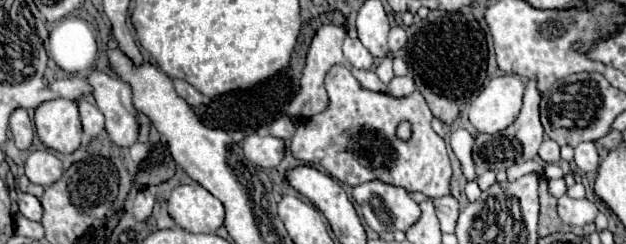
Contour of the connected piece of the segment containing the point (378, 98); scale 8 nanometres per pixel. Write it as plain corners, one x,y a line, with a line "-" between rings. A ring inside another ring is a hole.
333,66
327,74
327,94
329,94
329,106
321,112
311,116
309,120
301,122
293,140
291,140
291,152
293,158
323,168
333,178
347,186
357,186
369,180
383,180
393,186
401,186
407,192
423,192
429,198
439,198
451,194
451,164
447,158
445,142
443,138
431,128
431,110
425,102
425,98
419,92
413,92
405,98
395,98
385,92
373,92
359,84
359,80
345,68
345,66
-
401,120
409,120
413,124
413,136
411,142
399,142
395,138
395,126

